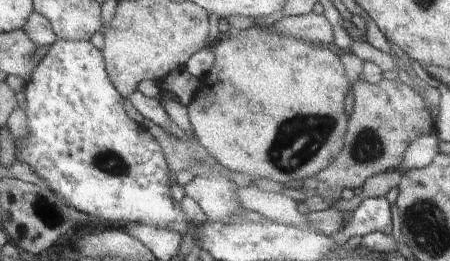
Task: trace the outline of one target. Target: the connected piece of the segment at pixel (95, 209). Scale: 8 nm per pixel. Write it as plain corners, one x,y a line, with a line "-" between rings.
60,39
49,48
47,56
45,56
42,65
37,69
34,77
27,82
24,92
26,104
24,111
28,118
28,135
24,139
16,141
17,160
23,163
29,163
35,172
47,182
48,187
53,192
61,195
71,206
78,211
87,213
88,215
97,216
110,221
113,226
125,226
131,223
136,225
151,225
162,229
173,229
181,234
189,234
192,232
192,224
187,222
185,212
181,210
181,204
173,202
173,194
171,194
170,186
174,183
171,176
171,170
168,162
164,157
164,151
158,139
152,132
142,123
137,123
125,110
125,97
118,91
118,87
114,85
110,74
107,72
106,58
101,50
98,50
90,41
66,41

